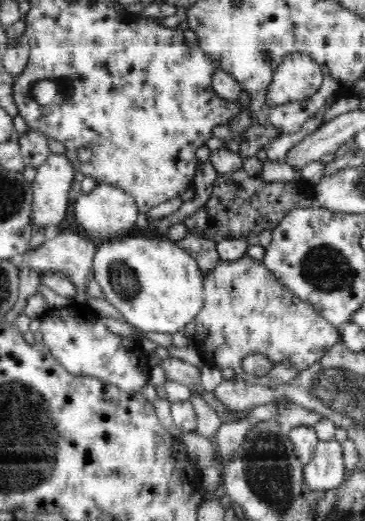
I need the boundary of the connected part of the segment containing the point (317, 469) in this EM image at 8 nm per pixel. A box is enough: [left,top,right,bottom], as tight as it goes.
[303,438,345,491]

